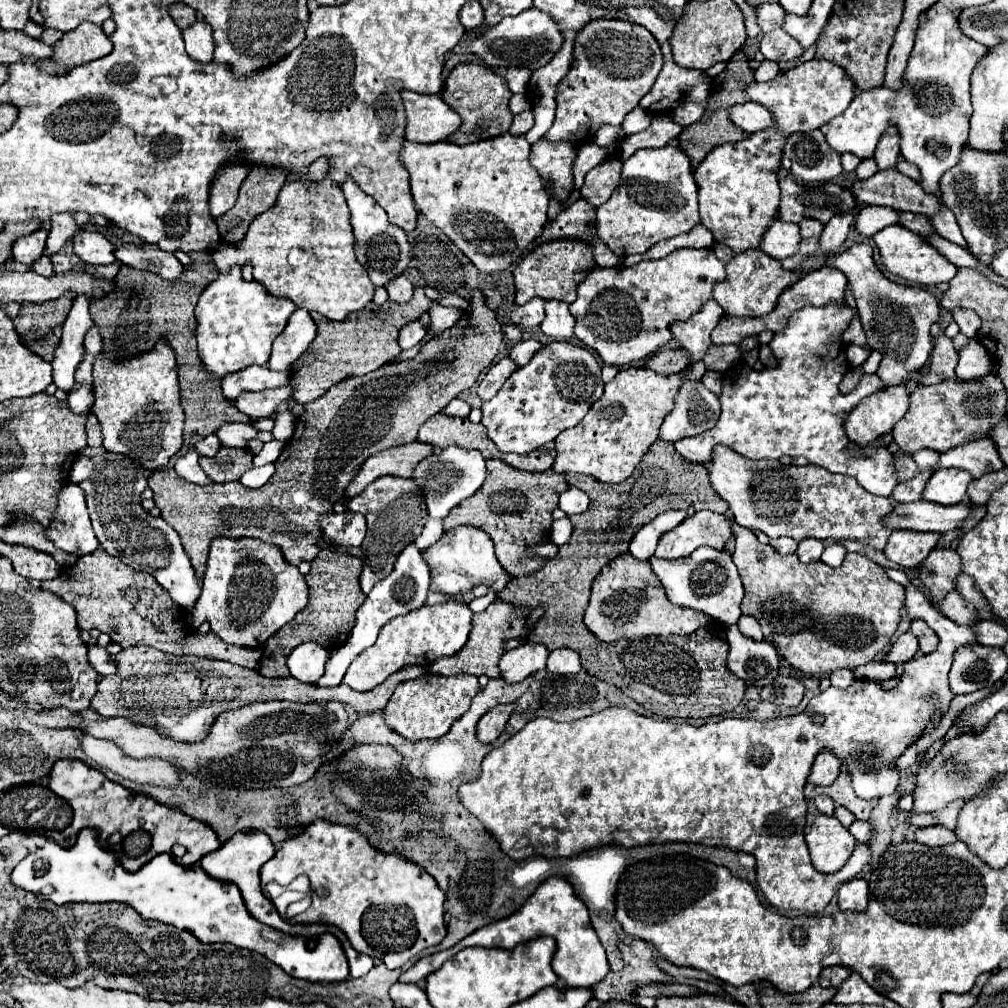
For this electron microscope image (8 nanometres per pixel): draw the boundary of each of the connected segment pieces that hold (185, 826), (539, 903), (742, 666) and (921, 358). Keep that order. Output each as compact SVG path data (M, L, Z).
M158 803L158 807L146 807L146 811L154 815L154 819L146 819L146 823L158 823L158 815L162 815L162 835L152 835L154 851L172 853L174 845L184 845L186 853L180 859L182 865L194 865L222 845L210 825L188 817L182 811L162 803Z
M554 875L554 877L546 879L526 899L526 903L524 903L524 907L520 911L512 913L506 919L500 919L498 923L490 923L490 925L474 931L472 935L468 935L466 939L462 939L460 943L456 943L454 947L450 947L446 951L438 951L434 955L422 957L416 965L412 965L408 971L404 971L400 975L400 981L402 983L418 983L426 975L438 971L438 967L442 967L444 961L454 957L464 947L480 945L480 947L514 949L518 943L536 939L536 935L550 935L550 937L556 939L558 949L556 949L552 967L554 967L554 973L566 981L568 987L588 987L590 989L592 985L596 985L598 981L602 981L606 977L610 965L608 965L608 959L606 959L606 951L604 951L596 931L592 929L588 907L582 903L582 899L578 899L572 885L564 877Z
M732 625L726 631L726 641L730 645L728 669L746 681L748 685L764 687L772 683L778 675L778 653L776 647L768 641L754 641L740 633L738 625Z
M866 243L854 245L848 251L830 257L828 265L840 269L852 285L852 293L860 313L860 321L864 325L864 333L868 337L868 345L870 349L882 353L882 361L878 367L880 381L884 385L906 383L912 373L924 367L932 351L930 327L938 321L940 311L936 297L926 289L906 287L888 281L874 265L872 247Z

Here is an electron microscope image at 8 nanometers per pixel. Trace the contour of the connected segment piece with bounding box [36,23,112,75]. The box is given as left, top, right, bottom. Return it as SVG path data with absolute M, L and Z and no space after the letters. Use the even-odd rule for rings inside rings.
M82 23L78 29L64 33L66 39L54 45L54 57L36 63L46 73L64 75L76 65L100 59L112 53L112 41L104 35L102 27L92 23Z

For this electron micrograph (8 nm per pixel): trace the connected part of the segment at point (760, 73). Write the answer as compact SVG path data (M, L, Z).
M762 61L762 63L756 67L756 81L770 81L770 79L774 79L778 73L780 73L780 69L778 69L776 63Z

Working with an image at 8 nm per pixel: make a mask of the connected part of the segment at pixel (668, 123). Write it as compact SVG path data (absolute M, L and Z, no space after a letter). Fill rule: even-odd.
M654 117L648 129L644 129L642 133L628 135L624 139L622 149L620 149L620 159L624 161L626 157L630 157L638 149L664 147L672 139L676 139L680 135L680 131L682 131L682 127L678 123L674 123L670 117Z

